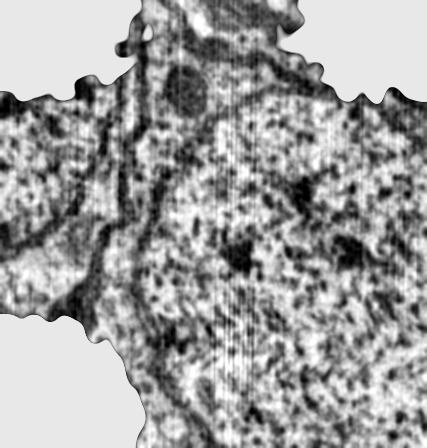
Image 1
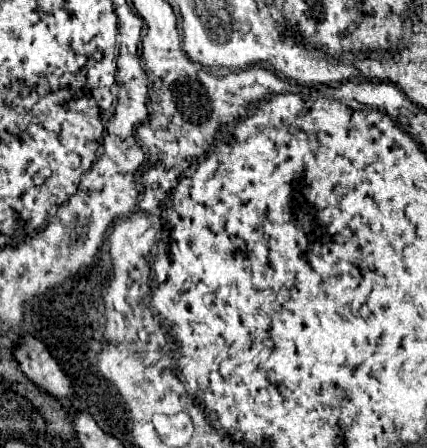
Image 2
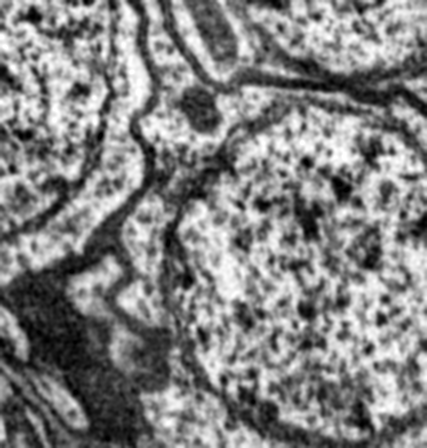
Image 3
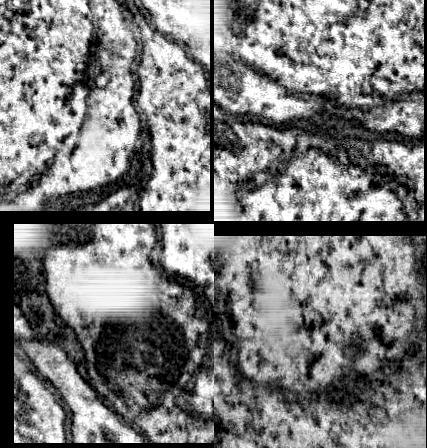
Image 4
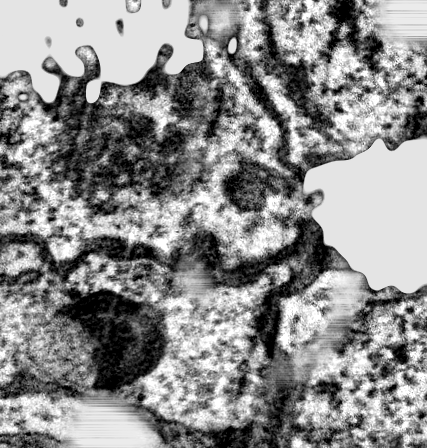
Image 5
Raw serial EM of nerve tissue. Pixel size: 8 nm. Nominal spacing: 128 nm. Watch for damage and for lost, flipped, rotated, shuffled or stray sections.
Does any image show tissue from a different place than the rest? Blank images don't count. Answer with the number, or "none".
none

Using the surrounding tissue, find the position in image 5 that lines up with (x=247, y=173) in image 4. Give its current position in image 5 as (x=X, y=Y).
(x=248, y=176)

